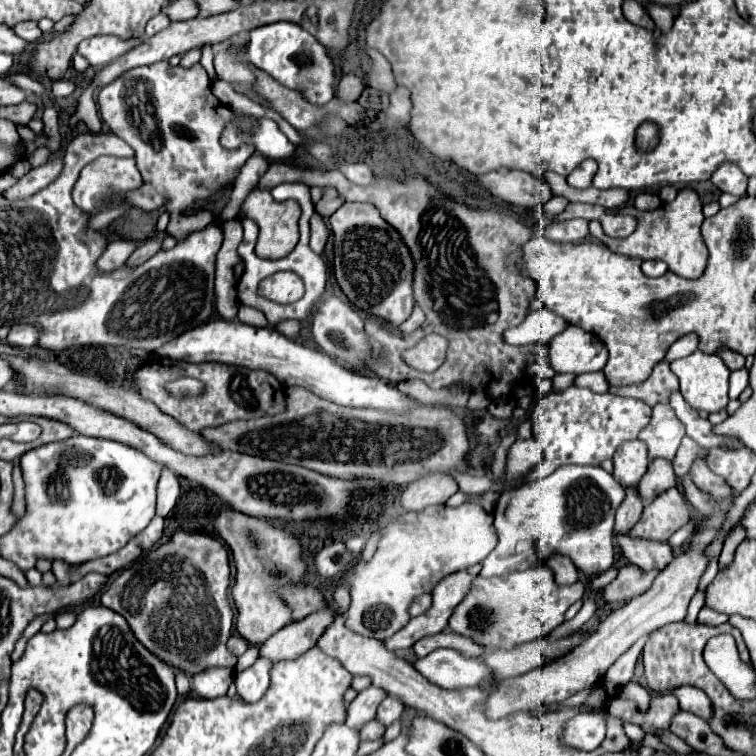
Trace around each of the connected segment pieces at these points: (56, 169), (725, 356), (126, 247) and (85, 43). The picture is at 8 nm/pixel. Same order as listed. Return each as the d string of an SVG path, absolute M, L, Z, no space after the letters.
M54 156L50 158L44 166L30 170L26 176L22 176L12 188L8 188L6 192L2 192L4 198L10 200L22 200L22 198L30 198L34 196L38 190L46 188L62 170L62 158Z
M726 348L720 350L720 358L726 362L726 366L728 366L730 370L740 370L740 368L744 366L744 362L746 362L742 354L736 354L736 352L726 350Z
M116 240L116 242L108 244L108 248L102 252L102 256L96 262L98 270L112 272L112 270L120 268L126 262L126 258L134 252L134 248L136 248L134 242L128 242L128 240Z
M94 36L90 40L82 40L78 46L78 52L92 66L106 66L134 46L136 42L126 42L118 36Z

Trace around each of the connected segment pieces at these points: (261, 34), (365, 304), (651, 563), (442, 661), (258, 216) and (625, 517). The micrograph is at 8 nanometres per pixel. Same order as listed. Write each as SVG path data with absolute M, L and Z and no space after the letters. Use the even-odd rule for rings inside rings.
M276 22L254 28L250 32L250 44L246 58L260 70L268 72L282 86L298 90L308 102L326 106L334 98L334 66L326 54L326 48L304 28L294 22Z
M344 202L334 212L334 274L346 298L366 314L400 326L412 312L414 262L402 238L388 226L376 206Z
M616 536L624 556L638 566L642 572L664 570L674 559L673 551L668 542L654 540L636 540L630 536Z
M434 650L426 658L418 658L414 668L444 690L458 690L462 686L480 686L490 670L484 664L484 658L468 660L456 650Z
M254 190L248 194L248 198L242 204L244 218L250 218L258 224L260 234L258 234L258 244L256 244L256 254L262 258L282 258L294 250L294 246L299 240L298 220L301 215L301 208L298 202L287 200L276 202L268 190Z
M560 466L550 476L508 490L496 500L494 528L498 532L498 544L488 554L488 558L484 558L480 576L490 578L510 574L514 570L528 570L530 566L546 564L548 558L554 554L570 558L584 576L602 574L614 562L614 534L630 534L638 518L642 516L642 508L644 504L640 502L636 490L624 490L614 480L614 476L600 466ZM540 540L542 558L538 554Z

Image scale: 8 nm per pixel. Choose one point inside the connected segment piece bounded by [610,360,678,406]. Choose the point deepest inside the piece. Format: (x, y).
(656, 390)

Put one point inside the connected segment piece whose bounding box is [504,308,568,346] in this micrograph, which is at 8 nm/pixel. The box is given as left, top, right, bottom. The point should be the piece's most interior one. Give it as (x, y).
(540, 326)

